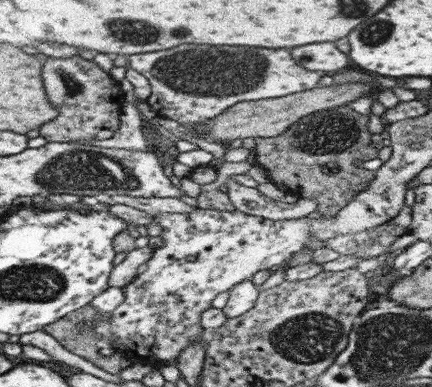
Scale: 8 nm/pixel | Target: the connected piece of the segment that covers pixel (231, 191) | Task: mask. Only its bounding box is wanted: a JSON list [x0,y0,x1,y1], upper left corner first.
[224,180,318,221]

